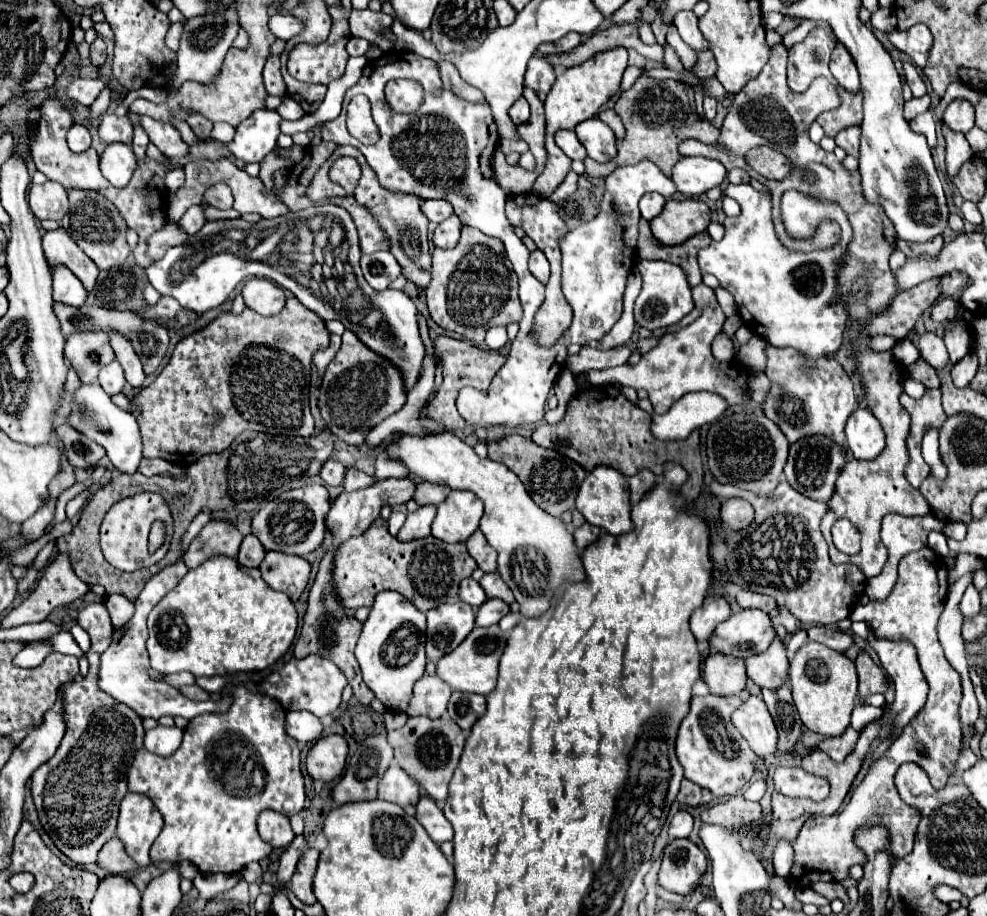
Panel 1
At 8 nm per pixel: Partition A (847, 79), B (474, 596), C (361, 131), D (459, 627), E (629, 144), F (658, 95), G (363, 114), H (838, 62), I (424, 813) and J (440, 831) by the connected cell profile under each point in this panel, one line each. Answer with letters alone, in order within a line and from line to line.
A H
B
C G
D
E F
I J

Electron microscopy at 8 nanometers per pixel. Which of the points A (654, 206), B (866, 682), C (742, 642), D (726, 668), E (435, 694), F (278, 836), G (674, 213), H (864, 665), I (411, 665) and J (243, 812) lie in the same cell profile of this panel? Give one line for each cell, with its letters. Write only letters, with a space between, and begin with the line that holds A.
A
B H
C
D
E
F
G
I
J

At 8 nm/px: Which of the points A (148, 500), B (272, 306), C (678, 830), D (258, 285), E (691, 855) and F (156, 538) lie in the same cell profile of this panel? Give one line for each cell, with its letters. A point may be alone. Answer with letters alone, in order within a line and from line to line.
A
B D
C
E
F

